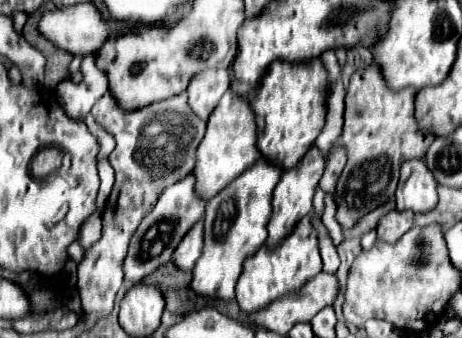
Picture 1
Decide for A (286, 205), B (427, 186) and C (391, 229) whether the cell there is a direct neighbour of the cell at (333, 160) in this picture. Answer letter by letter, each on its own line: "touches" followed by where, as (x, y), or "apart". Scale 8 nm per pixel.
A: touches (324, 168)
B: apart
C: apart

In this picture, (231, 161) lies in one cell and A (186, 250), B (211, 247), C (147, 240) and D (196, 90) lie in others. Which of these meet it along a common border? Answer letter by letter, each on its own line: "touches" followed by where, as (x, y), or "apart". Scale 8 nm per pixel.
A: apart
B: touches (234, 179)
C: touches (195, 191)
D: touches (217, 104)

